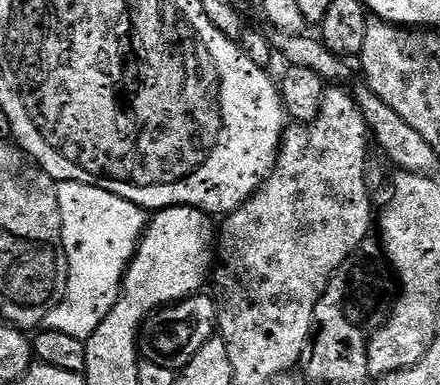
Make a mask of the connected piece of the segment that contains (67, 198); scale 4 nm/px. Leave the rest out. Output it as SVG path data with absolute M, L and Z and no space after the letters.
M58 183L58 200L60 201L60 217L62 218L62 240L64 253L68 257L68 289L66 299L52 313L48 313L44 327L48 331L68 333L83 341L96 333L96 325L112 313L118 296L122 294L122 278L126 275L126 267L132 261L134 250L142 240L142 232L146 230L148 215L143 208L132 201L124 201L116 193L108 193L99 187L83 183Z

